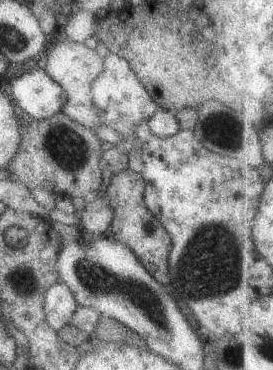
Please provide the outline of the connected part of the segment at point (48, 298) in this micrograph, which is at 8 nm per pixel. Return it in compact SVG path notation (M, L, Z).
M61 282L54 283L45 291L43 300L43 313L47 325L57 332L64 325L70 324L77 303L73 293Z

